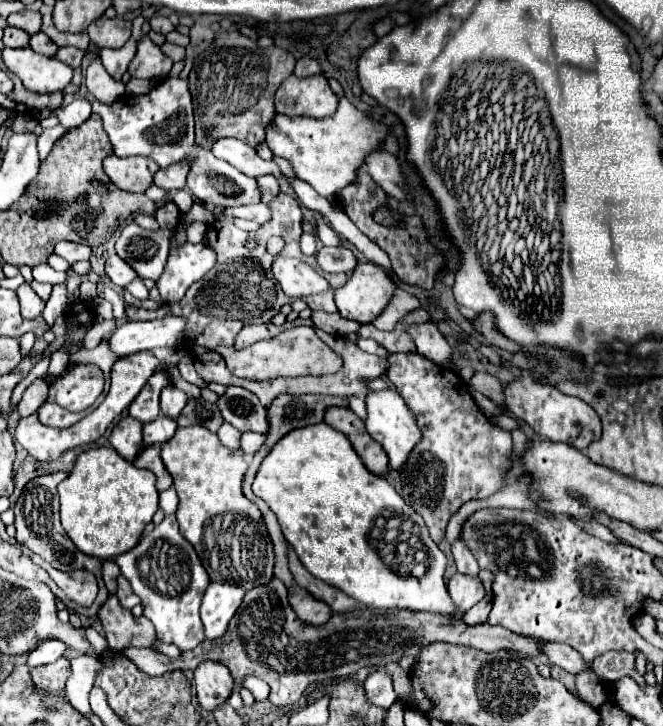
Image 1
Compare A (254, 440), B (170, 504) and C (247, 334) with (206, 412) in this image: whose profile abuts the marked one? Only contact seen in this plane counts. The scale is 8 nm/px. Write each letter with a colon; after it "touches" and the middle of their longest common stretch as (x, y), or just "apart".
A: apart
B: apart
C: apart

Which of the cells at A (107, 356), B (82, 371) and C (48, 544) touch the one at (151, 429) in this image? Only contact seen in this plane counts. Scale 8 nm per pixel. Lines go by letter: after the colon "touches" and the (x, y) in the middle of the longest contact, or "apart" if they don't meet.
A: apart
B: apart
C: apart

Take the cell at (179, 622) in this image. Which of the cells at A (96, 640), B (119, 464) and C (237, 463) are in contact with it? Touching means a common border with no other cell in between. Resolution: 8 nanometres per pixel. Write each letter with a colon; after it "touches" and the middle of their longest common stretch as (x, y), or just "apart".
A: apart
B: touches (130, 548)
C: touches (193, 547)

